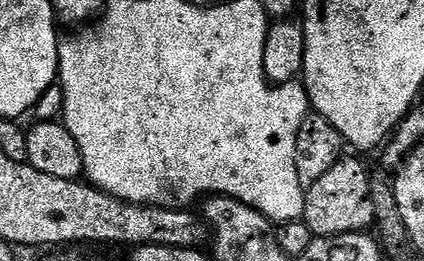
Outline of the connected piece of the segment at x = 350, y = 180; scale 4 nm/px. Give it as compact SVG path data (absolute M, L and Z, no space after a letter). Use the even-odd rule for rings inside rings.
M351 154L341 158L319 182L306 189L302 219L316 238L371 229L376 220L371 206L371 179L367 168Z

